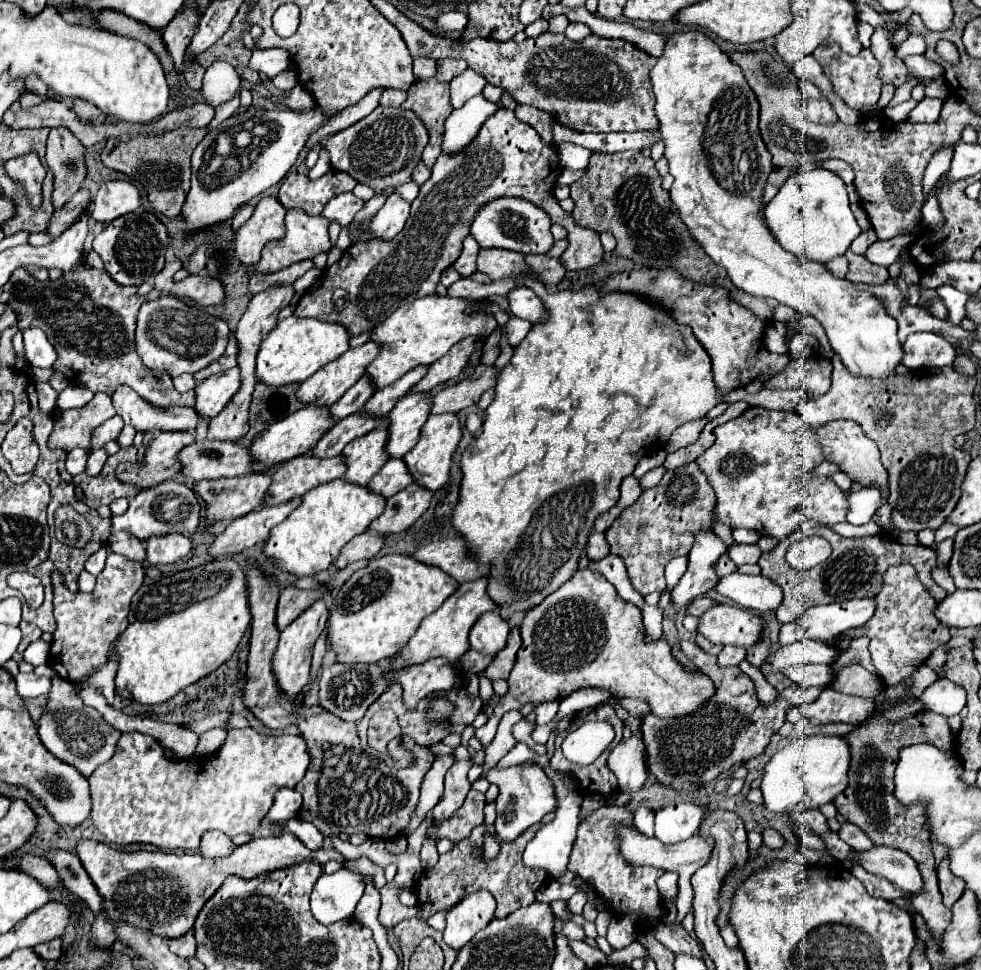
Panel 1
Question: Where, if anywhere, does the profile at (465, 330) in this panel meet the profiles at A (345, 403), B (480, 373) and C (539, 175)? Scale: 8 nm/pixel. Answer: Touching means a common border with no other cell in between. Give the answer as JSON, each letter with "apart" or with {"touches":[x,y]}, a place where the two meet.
{"A":{"touches":[370,381]},"B":"apart","C":{"touches":[400,306]}}

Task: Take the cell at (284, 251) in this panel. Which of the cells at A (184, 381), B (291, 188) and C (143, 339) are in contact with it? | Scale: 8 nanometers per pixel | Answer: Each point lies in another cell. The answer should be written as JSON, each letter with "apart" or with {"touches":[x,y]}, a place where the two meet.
{"A":"apart","B":{"touches":[303,211]},"C":"apart"}

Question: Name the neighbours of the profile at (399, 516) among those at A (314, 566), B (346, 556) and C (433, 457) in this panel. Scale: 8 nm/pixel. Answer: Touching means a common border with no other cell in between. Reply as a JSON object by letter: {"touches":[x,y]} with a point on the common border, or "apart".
{"A":{"touches":[378,516]},"B":{"touches":[376,533]},"C":{"touches":[423,487]}}

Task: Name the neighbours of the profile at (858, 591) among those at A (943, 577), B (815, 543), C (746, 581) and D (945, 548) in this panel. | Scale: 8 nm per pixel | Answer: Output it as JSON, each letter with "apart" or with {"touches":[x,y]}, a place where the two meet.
{"A":{"touches":[936,582]},"B":{"touches":[811,567]},"C":{"touches":[776,585]},"D":{"touches":[935,557]}}

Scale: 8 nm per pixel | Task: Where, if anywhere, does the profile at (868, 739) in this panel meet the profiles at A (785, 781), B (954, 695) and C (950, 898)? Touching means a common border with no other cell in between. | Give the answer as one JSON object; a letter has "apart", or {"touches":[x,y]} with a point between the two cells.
{"A":{"touches":[848,770]},"B":{"touches":[935,712]},"C":{"touches":[940,890]}}

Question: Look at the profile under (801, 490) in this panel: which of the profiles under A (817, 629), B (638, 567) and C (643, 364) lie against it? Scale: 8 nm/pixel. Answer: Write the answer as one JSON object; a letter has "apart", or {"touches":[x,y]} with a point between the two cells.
{"A":"apart","B":{"touches":[708,483]},"C":{"touches":[772,409]}}

